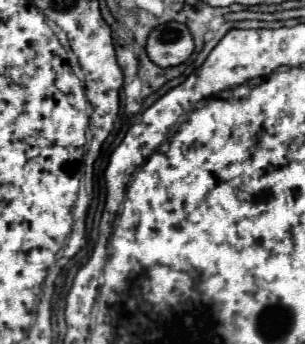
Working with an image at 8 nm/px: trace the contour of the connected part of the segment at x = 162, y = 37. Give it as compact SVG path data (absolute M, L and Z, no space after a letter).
M166 22L150 32L146 50L154 64L162 68L178 66L194 52L194 40L186 24Z

